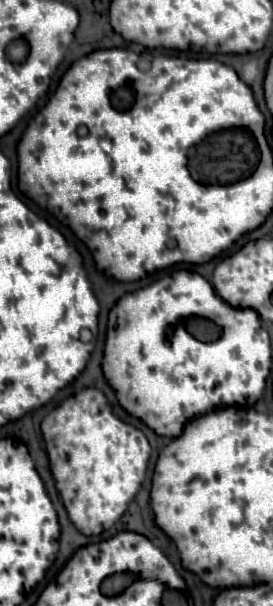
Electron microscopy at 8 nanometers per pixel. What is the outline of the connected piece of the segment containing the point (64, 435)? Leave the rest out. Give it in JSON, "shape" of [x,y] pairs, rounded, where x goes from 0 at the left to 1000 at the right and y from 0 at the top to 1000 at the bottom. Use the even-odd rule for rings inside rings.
{"shape":[[[341,639],[304,642],[194,675],[158,691],[150,715],[179,728],[187,784],[260,863],[304,883],[363,883],[414,870],[531,790],[553,744],[538,721],[414,685],[377,649]]]}

